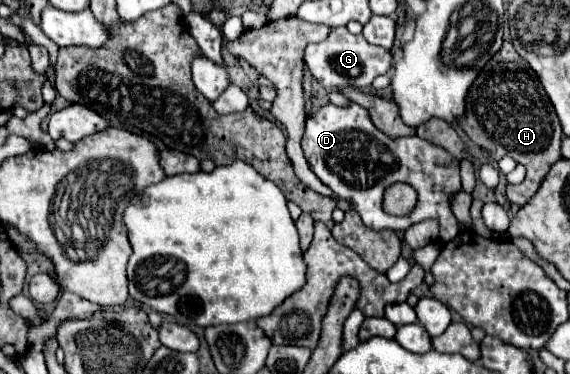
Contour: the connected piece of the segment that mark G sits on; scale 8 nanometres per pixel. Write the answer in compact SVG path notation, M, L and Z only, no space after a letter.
M334 27L326 41L316 45L310 43L306 47L304 61L312 71L312 75L316 77L316 81L322 83L324 87L338 89L338 87L350 85L352 89L358 89L358 91L368 89L378 75L384 75L392 67L392 57L388 49L370 45L362 35L352 35L346 27Z

